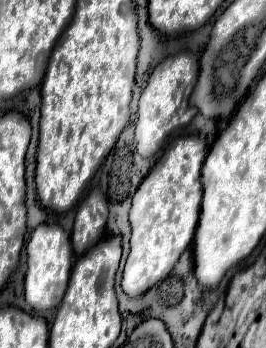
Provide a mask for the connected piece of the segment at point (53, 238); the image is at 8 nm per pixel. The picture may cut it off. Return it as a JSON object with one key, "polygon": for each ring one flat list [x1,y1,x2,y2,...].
{"polygon":[[42,223,40,227,34,229,28,245,28,273,26,273,26,303,38,311,44,309,54,309,60,305,70,271,72,271,72,245,70,245,70,235,60,227,60,225,48,225]]}

